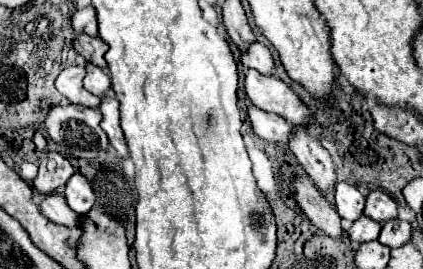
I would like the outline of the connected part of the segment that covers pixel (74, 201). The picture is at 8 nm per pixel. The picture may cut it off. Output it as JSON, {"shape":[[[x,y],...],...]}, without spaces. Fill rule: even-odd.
{"shape":[[[75,172],[73,178],[69,178],[69,182],[65,184],[65,200],[67,200],[69,208],[75,210],[77,214],[87,214],[93,208],[95,194],[93,194],[87,178],[81,176],[79,172]]]}

